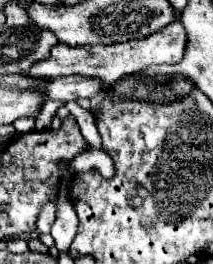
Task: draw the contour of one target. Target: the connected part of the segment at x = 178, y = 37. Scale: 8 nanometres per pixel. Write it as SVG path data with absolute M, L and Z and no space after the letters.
M176 20L174 24L168 24L162 28L162 32L154 32L142 40L128 40L124 44L110 44L110 46L82 46L82 48L70 48L66 44L56 44L50 52L50 58L44 60L38 66L32 66L28 72L30 76L84 76L94 78L98 76L104 80L106 88L114 86L122 76L130 76L134 72L142 72L144 68L150 68L154 64L178 64L186 52L186 32L182 28L182 22Z

